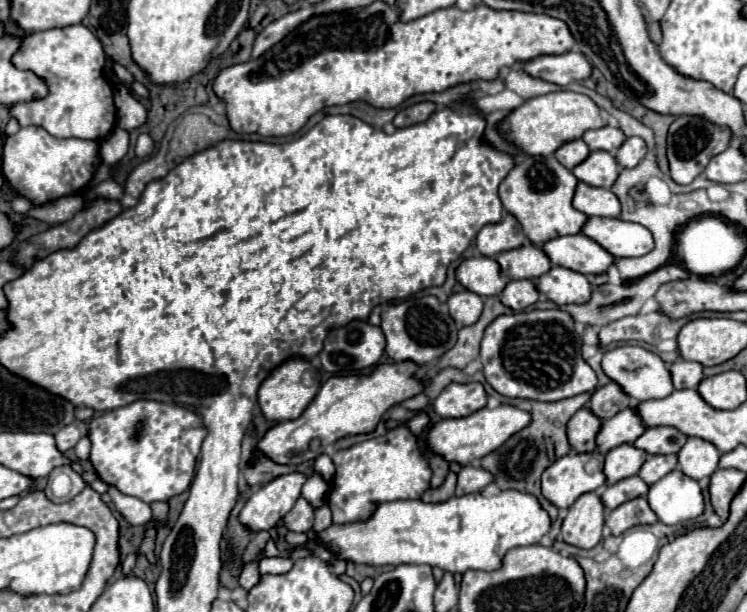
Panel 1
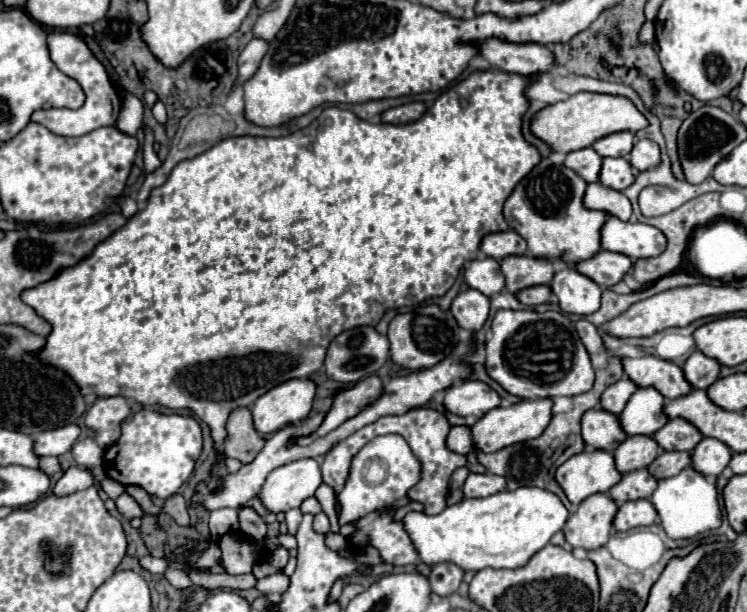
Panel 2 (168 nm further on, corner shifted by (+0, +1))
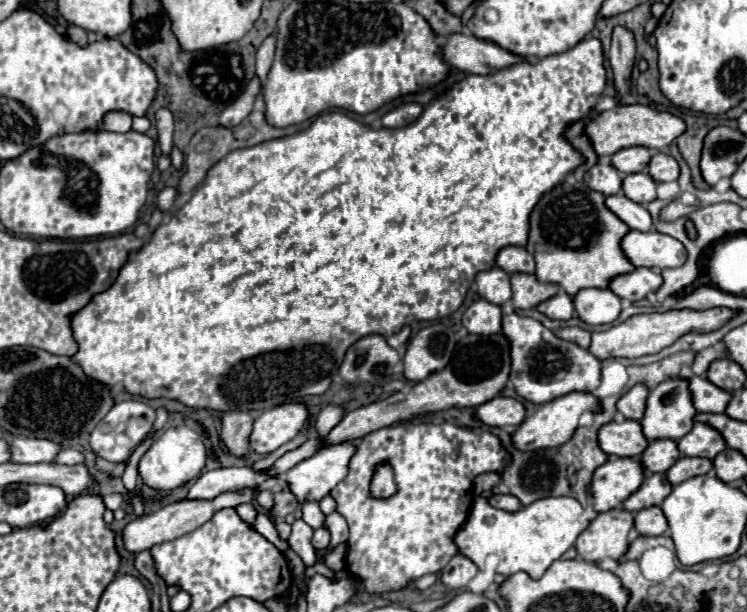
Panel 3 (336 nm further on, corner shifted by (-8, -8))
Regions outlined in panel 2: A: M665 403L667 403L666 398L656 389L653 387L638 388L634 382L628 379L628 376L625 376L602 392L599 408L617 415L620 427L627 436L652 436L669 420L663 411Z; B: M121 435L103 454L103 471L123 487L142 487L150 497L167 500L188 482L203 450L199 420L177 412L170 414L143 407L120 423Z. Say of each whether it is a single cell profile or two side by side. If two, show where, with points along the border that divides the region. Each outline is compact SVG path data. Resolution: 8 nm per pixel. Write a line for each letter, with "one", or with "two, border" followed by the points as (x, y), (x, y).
A: two, border (638, 388), (625, 402), (618, 416)
B: one

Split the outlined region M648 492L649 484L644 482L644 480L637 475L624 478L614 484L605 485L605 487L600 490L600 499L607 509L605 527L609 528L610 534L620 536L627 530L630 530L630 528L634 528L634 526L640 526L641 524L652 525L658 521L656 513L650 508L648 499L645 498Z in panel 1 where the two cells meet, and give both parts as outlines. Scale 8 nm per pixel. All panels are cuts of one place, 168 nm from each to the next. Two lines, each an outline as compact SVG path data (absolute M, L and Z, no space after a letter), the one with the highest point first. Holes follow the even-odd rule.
M634 475L629 478L619 480L614 484L605 485L600 490L600 499L604 507L609 510L614 510L620 504L628 502L639 496L645 497L649 492L649 484L644 482L640 476Z
M643 496L628 500L614 510L607 511L605 515L605 527L614 536L620 536L634 526L652 525L657 521L656 513L650 508L648 499Z

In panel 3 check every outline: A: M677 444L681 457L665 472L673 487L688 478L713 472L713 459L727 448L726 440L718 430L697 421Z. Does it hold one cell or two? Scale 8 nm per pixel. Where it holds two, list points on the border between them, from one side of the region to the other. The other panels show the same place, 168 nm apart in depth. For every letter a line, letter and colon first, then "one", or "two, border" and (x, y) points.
A: two, border (681, 455), (708, 457), (712, 460)

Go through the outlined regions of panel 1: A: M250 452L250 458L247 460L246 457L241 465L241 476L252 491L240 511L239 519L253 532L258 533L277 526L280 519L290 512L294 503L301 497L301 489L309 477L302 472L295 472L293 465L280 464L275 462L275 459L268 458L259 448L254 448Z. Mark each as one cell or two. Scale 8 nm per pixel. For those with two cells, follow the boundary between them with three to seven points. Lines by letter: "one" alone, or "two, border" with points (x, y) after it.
A: two, border (293, 470), (272, 477), (252, 488)

